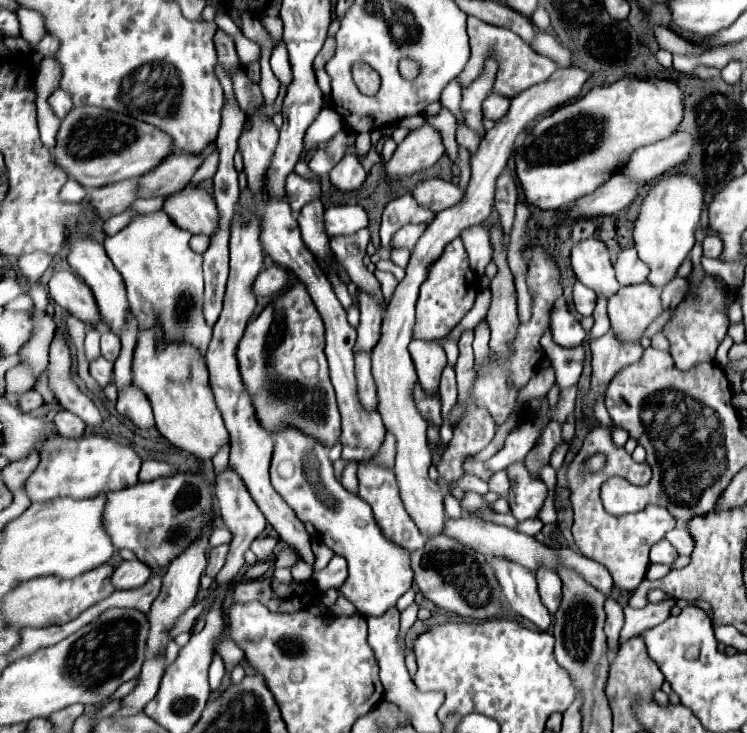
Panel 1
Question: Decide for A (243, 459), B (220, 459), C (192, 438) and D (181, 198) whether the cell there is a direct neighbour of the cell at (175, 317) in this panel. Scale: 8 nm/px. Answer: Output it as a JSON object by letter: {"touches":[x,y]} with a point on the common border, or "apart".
{"A":{"touches":[209,340]},"B":"apart","C":{"touches":[186,342]},"D":{"touches":[176,223]}}

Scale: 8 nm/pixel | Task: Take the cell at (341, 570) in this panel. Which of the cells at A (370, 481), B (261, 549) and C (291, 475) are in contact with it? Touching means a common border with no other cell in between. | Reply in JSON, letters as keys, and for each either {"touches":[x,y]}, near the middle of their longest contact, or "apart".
{"A":"apart","B":"apart","C":{"touches":[347,567]}}

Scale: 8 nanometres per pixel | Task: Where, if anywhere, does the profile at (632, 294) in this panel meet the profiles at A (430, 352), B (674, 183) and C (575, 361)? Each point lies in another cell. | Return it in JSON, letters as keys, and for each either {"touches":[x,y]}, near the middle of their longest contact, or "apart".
{"A":"apart","B":{"touches":[654,285]},"C":"apart"}

